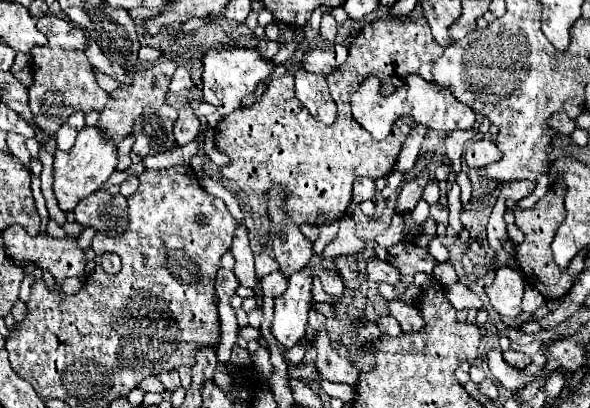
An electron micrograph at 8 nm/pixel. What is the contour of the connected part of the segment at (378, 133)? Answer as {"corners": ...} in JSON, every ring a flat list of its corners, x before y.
{"corners":[[412,75,406,79,404,87,398,87,396,93,390,97,384,97,380,93,380,81,376,77,368,77,360,83,360,87,350,95,350,107,352,107,352,117,366,129,376,141,382,141,390,133,392,121,396,121,402,115,408,115,414,119,414,123,424,125,428,129,436,131,456,131,456,129,472,129,476,115,468,105,456,101,448,91,440,89,436,83,426,83,420,75]]}

